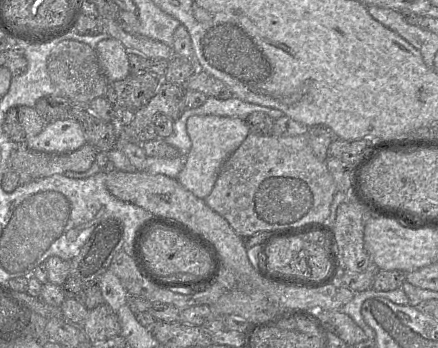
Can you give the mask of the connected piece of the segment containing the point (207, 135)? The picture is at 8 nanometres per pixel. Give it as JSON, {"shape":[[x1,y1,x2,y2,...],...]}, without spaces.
{"shape":[[216,115,191,116,186,122,191,149,177,181,200,199,205,199,212,191,225,161,238,149,250,131,245,120]]}

